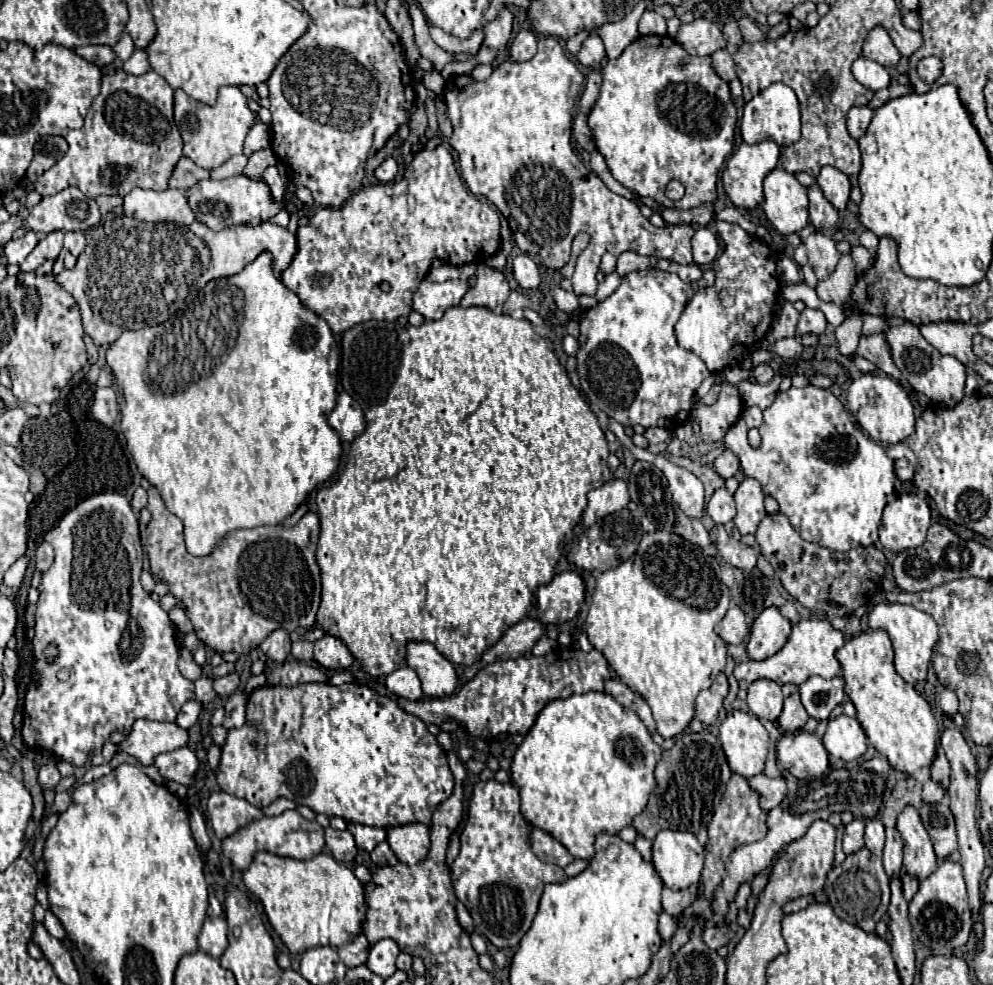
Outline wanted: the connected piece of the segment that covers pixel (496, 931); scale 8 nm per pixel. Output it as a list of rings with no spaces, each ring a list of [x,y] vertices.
[[[497,780],[479,782],[473,788],[473,796],[471,796],[469,810],[467,810],[467,820],[465,820],[463,832],[461,832],[461,850],[451,866],[451,878],[453,878],[453,886],[455,886],[455,896],[465,904],[465,908],[469,910],[469,914],[475,922],[475,932],[485,936],[497,948],[517,948],[521,938],[531,928],[531,922],[535,918],[539,898],[543,894],[545,884],[567,880],[563,868],[541,862],[531,852],[529,824],[521,816],[519,790],[511,782],[501,784]]]

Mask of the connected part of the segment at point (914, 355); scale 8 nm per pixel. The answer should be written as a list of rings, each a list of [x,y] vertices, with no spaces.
[[[903,322],[895,328],[885,328],[887,342],[891,346],[893,362],[901,370],[901,374],[907,378],[907,382],[913,386],[913,390],[925,394],[933,404],[937,406],[957,406],[963,400],[963,388],[965,388],[965,366],[953,358],[953,356],[941,356],[919,332],[919,326],[911,322]]]

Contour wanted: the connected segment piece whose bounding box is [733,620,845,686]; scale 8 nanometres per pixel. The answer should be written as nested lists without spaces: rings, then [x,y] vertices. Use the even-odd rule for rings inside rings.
[[[799,620],[793,628],[791,634],[785,642],[785,646],[773,654],[771,658],[765,658],[761,662],[749,660],[743,664],[735,666],[735,678],[737,682],[755,682],[759,678],[767,678],[777,682],[779,686],[783,684],[803,684],[807,678],[811,676],[821,676],[821,678],[835,678],[841,676],[841,666],[835,658],[835,650],[845,642],[843,634],[839,630],[835,630],[827,620]]]

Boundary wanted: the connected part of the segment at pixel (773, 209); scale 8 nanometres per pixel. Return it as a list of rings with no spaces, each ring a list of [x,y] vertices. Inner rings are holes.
[[[775,168],[763,182],[765,200],[761,204],[771,226],[783,236],[799,232],[807,222],[807,188],[801,186],[795,174]]]

